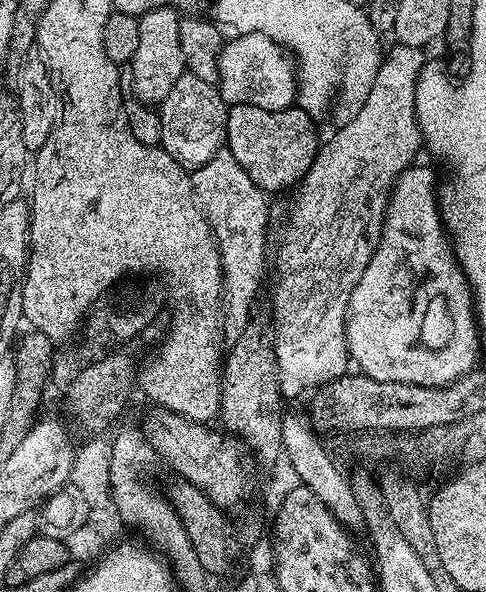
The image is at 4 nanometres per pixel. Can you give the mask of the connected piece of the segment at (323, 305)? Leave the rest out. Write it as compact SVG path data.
M401 43L392 45L389 51L387 48L380 61L378 77L374 77L370 97L366 97L362 109L354 113L351 121L337 126L328 144L317 150L316 159L295 192L288 228L280 243L280 272L272 291L272 327L270 323L272 355L276 358L280 393L285 400L302 394L307 387L316 387L320 382L323 384L349 374L348 339L344 334L350 293L354 293L354 285L358 285L380 243L380 230L384 227L392 186L402 172L413 166L415 159L412 158L422 147L414 109L414 89L426 62L424 54L421 48Z

